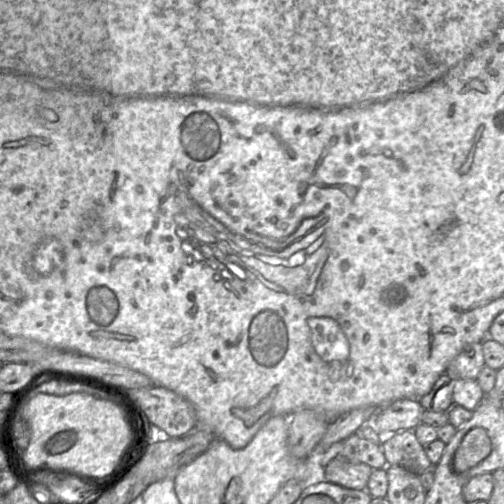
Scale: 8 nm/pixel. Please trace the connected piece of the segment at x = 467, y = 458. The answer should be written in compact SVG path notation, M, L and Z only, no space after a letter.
M477 427L469 431L457 448L453 458L453 470L456 474L478 466L491 453L491 441L484 428Z

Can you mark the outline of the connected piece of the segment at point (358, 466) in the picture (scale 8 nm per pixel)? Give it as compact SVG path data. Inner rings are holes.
M341 456L330 457L323 467L323 478L340 486L366 490L373 469L363 463L352 463Z

